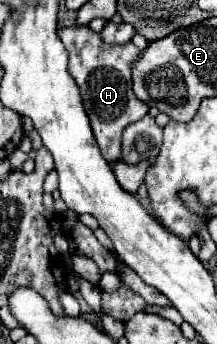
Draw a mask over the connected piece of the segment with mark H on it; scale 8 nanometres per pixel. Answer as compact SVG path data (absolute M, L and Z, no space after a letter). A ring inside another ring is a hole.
M86 25L64 27L64 29L60 29L58 35L60 35L64 47L68 49L68 55L70 55L68 71L80 89L82 103L90 117L90 127L94 131L98 147L108 163L112 159L120 159L120 139L122 139L124 127L142 119L150 109L132 91L130 63L136 59L136 55L140 51L132 43L124 43L124 45L104 43L100 39L100 35L94 33Z

